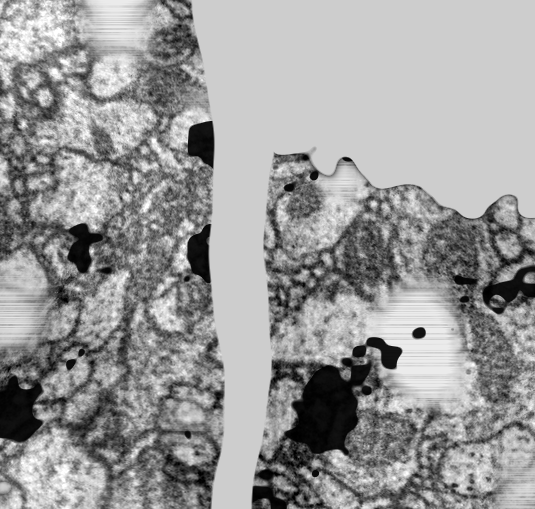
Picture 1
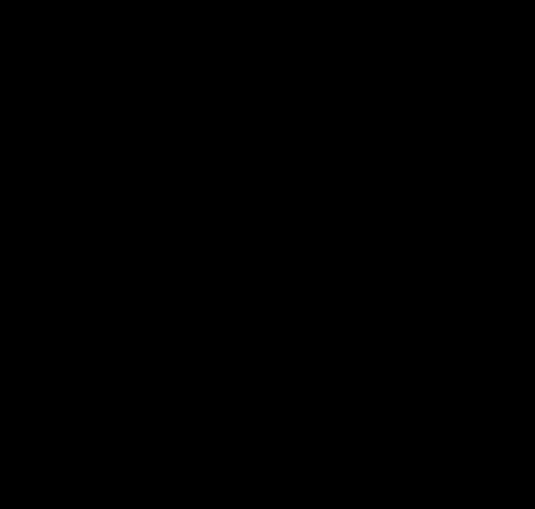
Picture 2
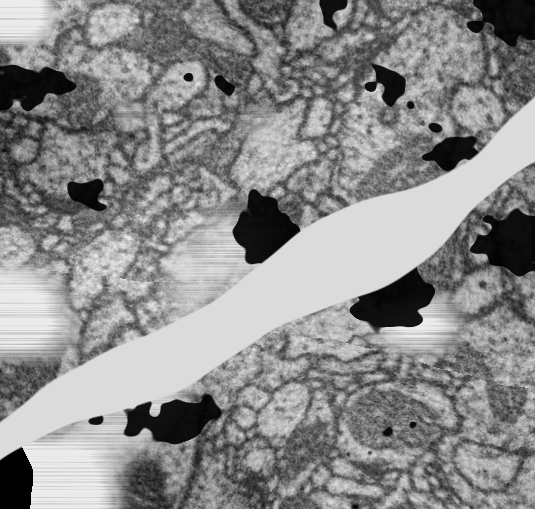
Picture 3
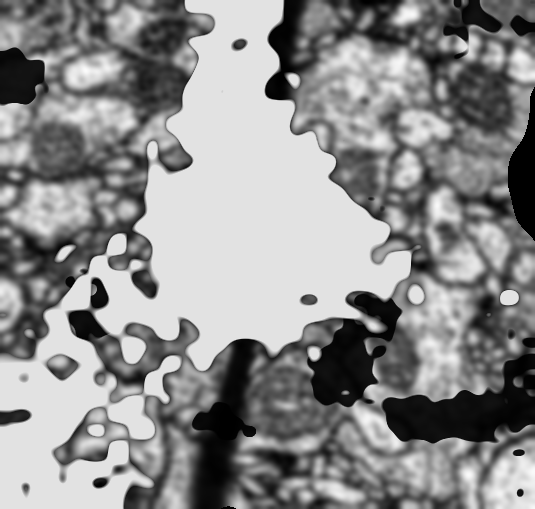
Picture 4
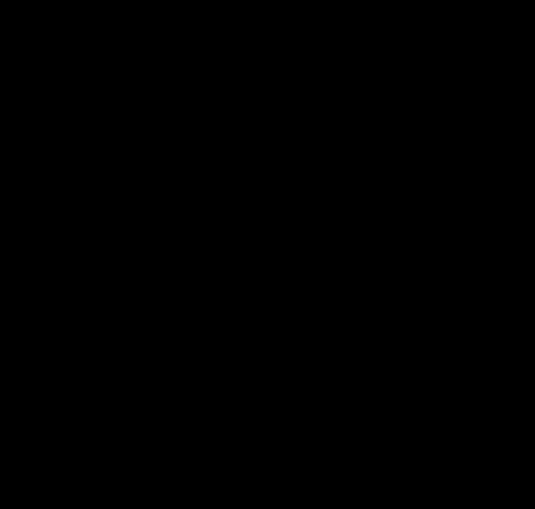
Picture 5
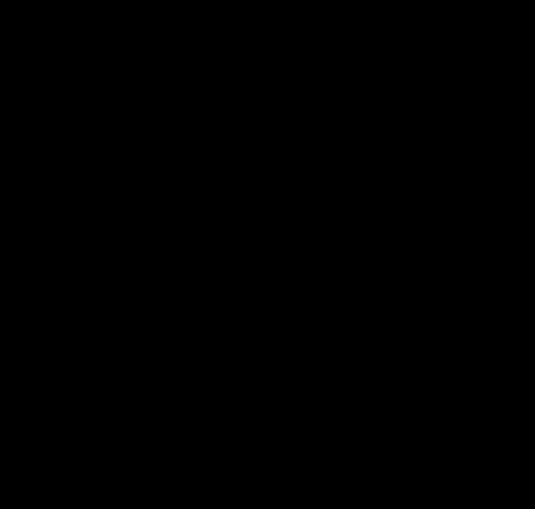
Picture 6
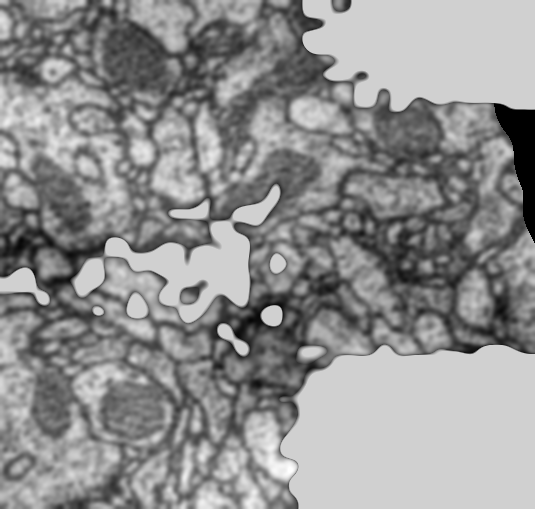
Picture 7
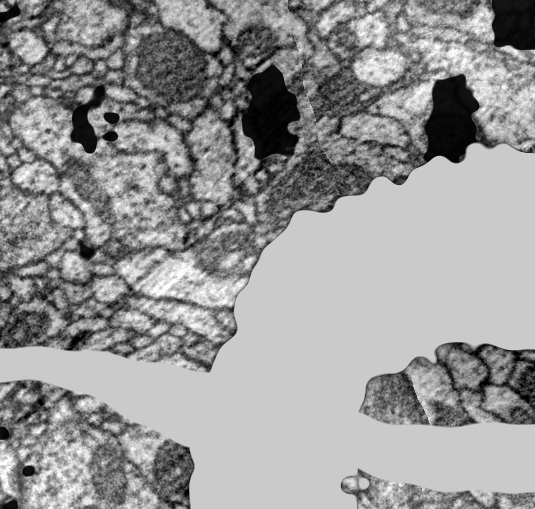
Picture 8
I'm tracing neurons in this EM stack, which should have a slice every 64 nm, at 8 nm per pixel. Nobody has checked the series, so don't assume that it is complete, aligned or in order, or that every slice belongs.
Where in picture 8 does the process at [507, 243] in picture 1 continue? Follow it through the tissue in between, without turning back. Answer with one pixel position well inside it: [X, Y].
[107, 289]

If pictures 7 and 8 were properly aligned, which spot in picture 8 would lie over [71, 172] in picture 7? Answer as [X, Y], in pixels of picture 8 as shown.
[115, 190]

